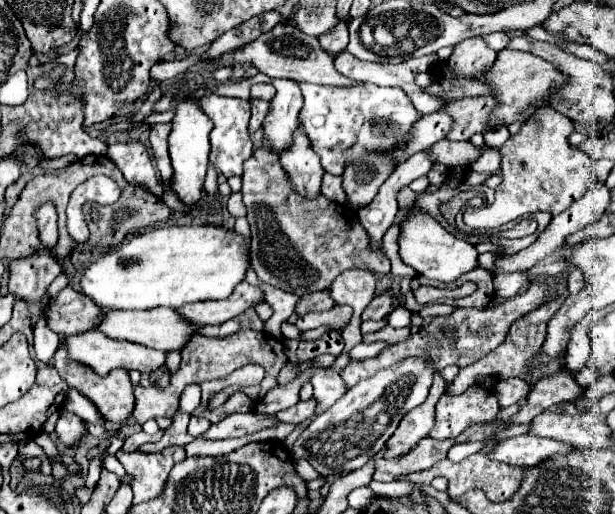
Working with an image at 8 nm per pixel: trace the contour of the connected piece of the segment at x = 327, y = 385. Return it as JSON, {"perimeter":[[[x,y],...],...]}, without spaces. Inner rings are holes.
{"perimeter":[[[309,361],[309,365],[315,367],[311,385],[315,389],[315,399],[319,401],[319,411],[329,409],[339,397],[343,397],[343,393],[347,393],[343,379],[331,367],[321,367],[317,361]]]}

